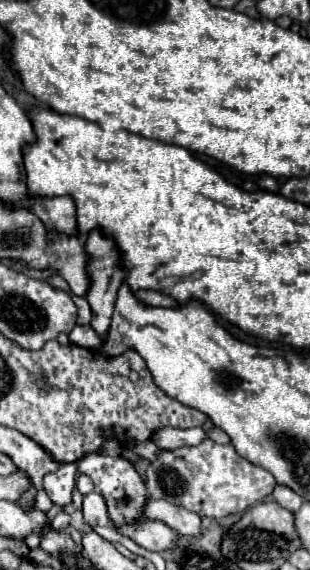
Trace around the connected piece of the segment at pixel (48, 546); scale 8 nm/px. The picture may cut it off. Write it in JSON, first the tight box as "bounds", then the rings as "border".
{"bounds":[40,528,80,554],"border":[[[48,528],[42,534],[40,548],[50,552],[50,554],[58,554],[58,552],[68,552],[68,554],[76,552],[76,554],[80,554],[80,548],[74,544],[74,540],[66,532],[54,532],[52,528]]]}

